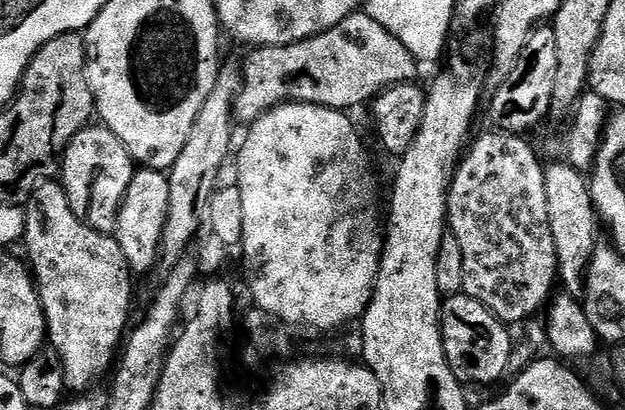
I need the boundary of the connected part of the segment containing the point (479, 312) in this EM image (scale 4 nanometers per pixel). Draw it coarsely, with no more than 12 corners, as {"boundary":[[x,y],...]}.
{"boundary":[[449,295],[440,332],[461,385],[496,383],[514,339],[482,301]]}

